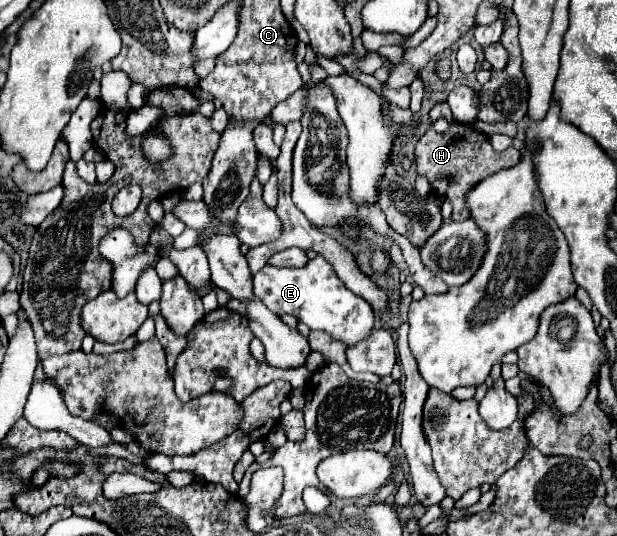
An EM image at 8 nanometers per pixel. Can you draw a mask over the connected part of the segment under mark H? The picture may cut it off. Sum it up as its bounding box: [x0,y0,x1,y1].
[416,102,520,222]

